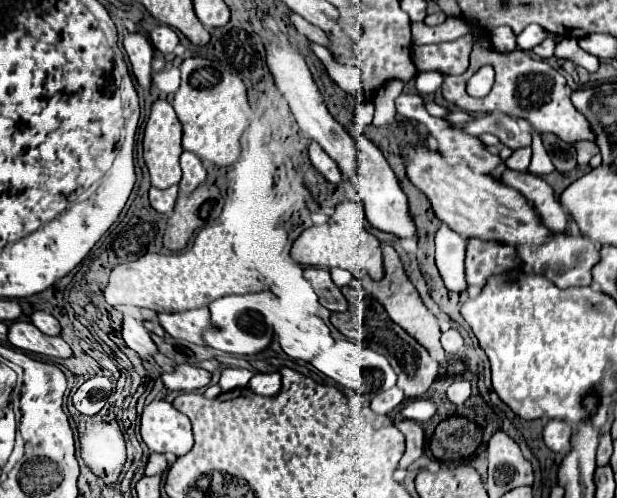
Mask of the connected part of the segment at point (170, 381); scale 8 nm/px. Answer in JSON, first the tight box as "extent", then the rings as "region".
{"extent":[161,365,211,391],"region":[[[177,365],[171,373],[161,375],[169,391],[197,391],[209,385],[211,373],[193,365]]]}

